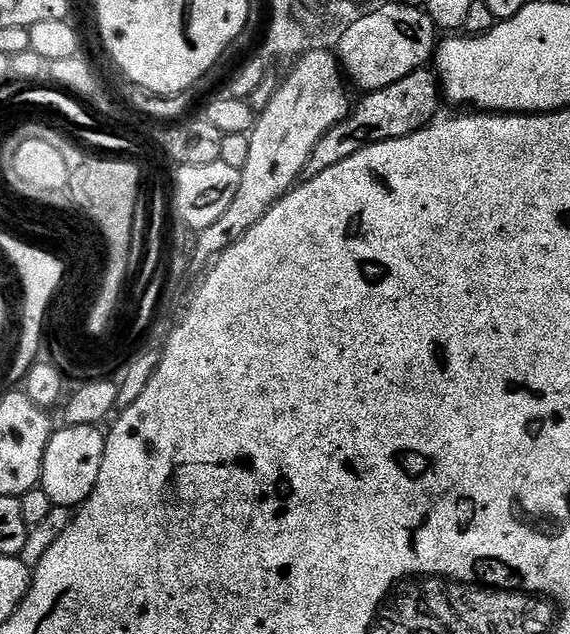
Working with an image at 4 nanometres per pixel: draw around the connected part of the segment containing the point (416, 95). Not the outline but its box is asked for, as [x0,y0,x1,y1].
[307,69,441,176]

